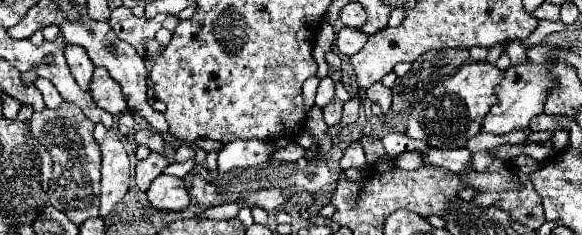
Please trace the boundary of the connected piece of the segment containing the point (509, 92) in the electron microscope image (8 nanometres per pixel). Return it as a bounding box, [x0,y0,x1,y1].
[482,62,554,136]

